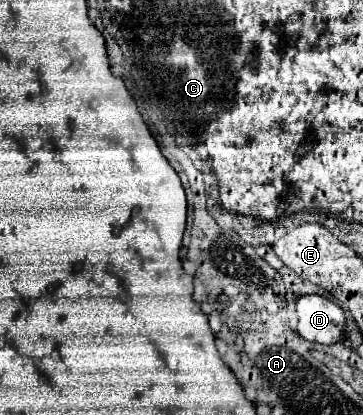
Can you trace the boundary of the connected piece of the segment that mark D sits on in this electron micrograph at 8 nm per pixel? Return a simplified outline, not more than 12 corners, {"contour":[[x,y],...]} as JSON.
{"contour":[[322,295],[296,301],[298,333],[320,345],[346,337],[340,305]]}

